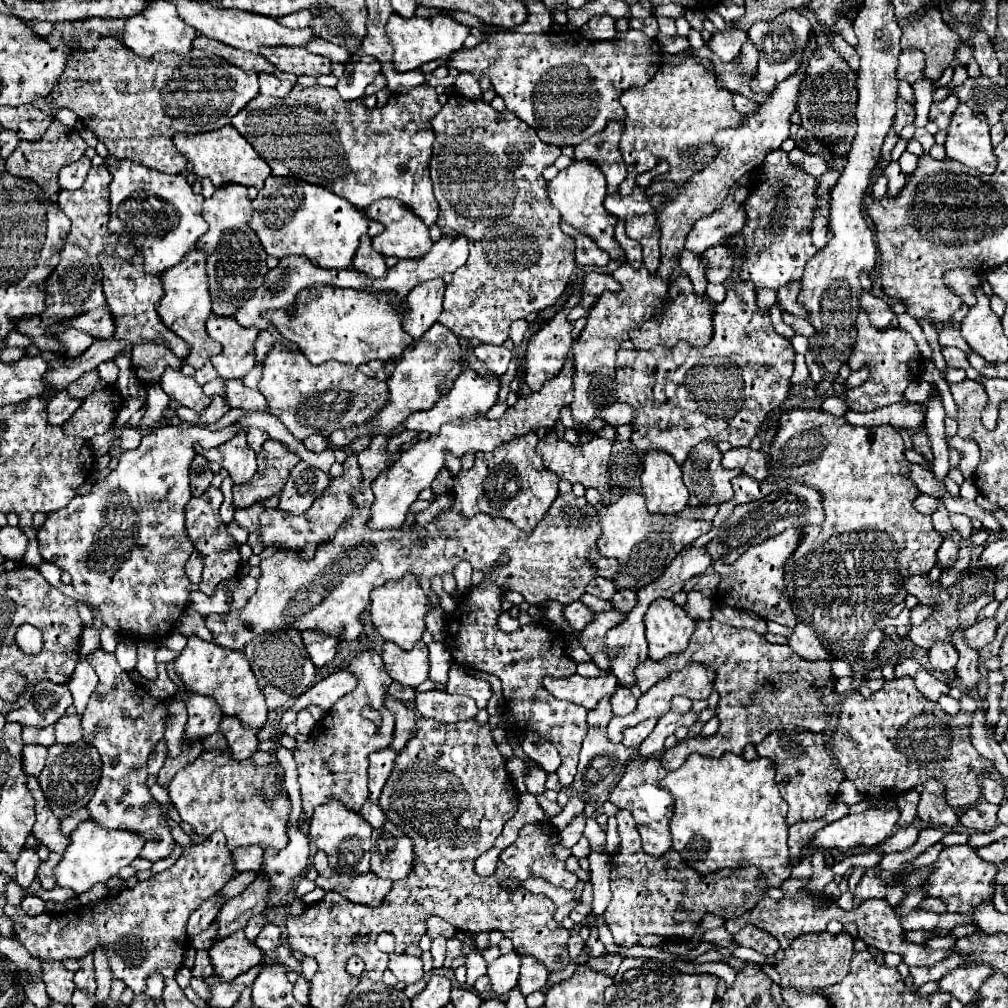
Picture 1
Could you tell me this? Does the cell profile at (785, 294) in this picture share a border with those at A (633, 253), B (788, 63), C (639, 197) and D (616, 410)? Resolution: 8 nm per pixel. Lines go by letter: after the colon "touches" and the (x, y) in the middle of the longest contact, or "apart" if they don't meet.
A: apart
B: apart
C: apart
D: apart

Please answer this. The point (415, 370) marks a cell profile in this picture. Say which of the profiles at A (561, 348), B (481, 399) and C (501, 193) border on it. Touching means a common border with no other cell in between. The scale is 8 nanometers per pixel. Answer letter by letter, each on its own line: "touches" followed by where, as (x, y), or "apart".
A: apart
B: touches (420, 411)
C: touches (447, 328)

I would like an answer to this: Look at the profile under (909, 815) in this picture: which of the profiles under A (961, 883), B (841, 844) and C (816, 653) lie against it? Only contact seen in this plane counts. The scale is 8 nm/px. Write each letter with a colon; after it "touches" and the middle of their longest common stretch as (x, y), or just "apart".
A: apart
B: touches (898, 816)
C: apart

